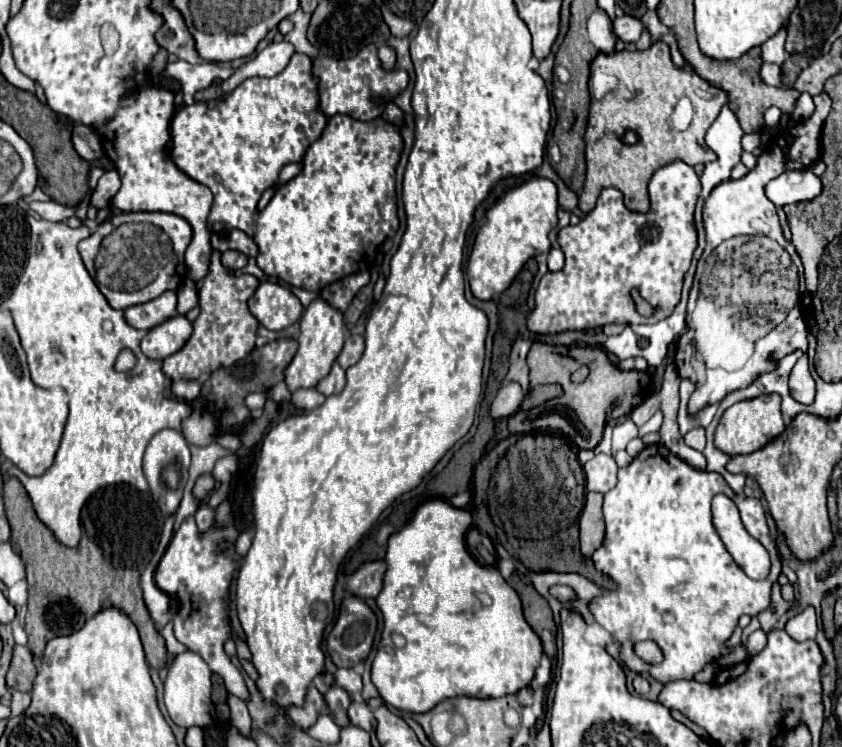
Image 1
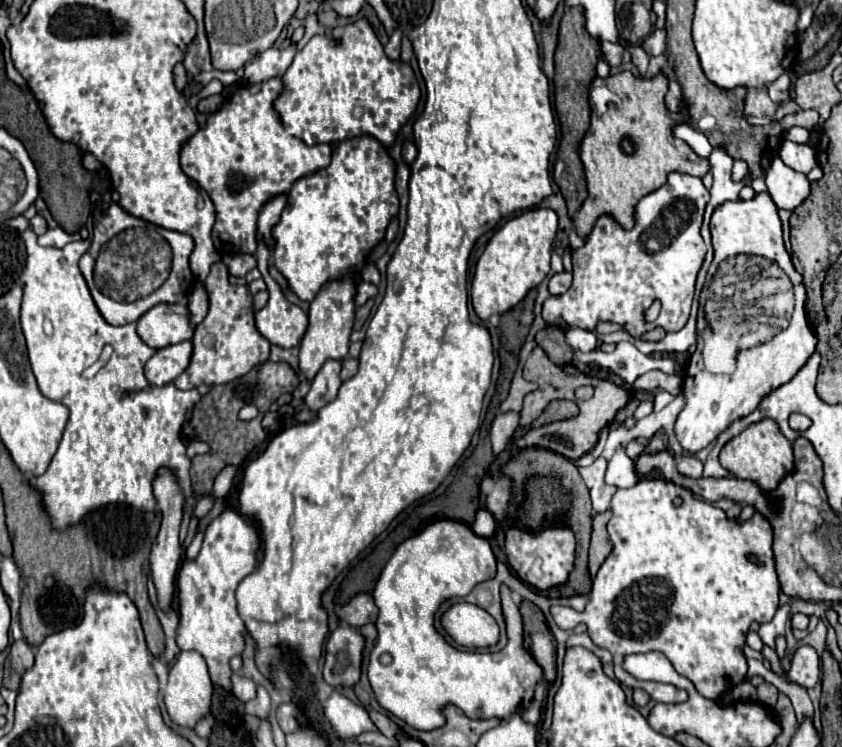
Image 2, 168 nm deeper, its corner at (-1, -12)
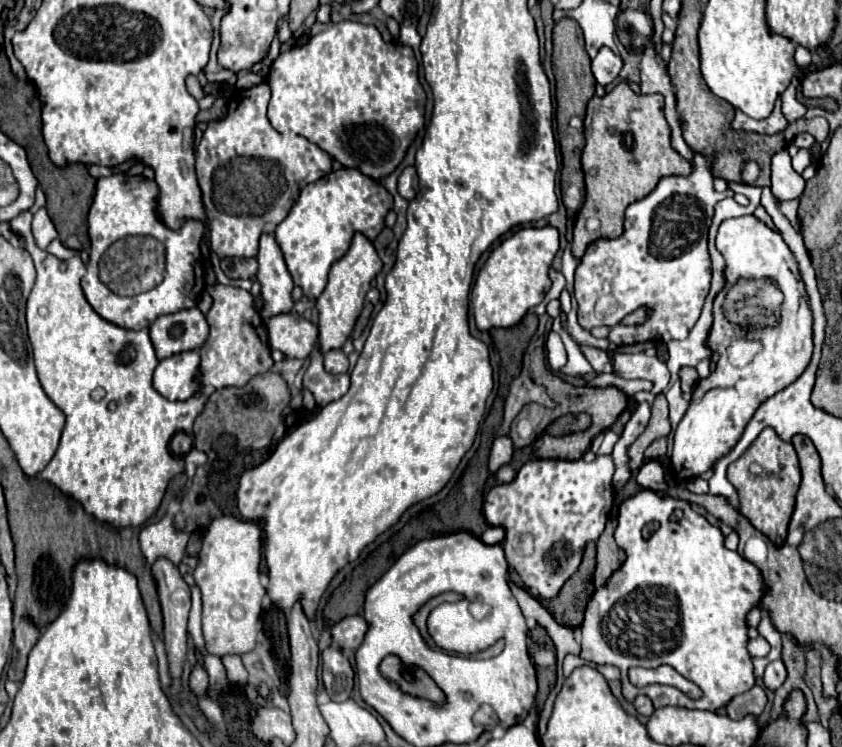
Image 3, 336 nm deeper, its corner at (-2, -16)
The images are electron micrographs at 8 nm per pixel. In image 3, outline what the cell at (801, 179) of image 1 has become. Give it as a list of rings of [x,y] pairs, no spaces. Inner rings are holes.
[[[787,148],[779,150],[775,156],[773,156],[773,162],[771,162],[771,190],[773,190],[773,196],[783,202],[783,200],[795,200],[803,194],[805,190],[805,180],[801,174],[797,174],[791,166],[791,156],[787,152]]]

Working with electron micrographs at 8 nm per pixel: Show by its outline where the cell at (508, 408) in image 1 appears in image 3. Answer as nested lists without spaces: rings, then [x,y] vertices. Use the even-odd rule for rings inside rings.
[[[499,436],[499,438],[493,442],[493,448],[491,448],[489,472],[495,474],[501,466],[509,464],[509,462],[511,462],[511,456],[513,456],[513,442],[509,440],[509,436]]]

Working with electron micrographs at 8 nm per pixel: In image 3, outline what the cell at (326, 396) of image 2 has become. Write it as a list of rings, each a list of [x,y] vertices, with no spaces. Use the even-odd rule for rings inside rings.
[[[329,350],[325,352],[325,370],[329,374],[343,374],[349,370],[349,360],[343,350]]]

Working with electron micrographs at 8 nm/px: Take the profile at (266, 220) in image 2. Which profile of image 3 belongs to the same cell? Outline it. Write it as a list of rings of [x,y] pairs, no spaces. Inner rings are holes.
[[[261,236],[259,244],[259,272],[257,280],[261,284],[261,316],[271,318],[277,314],[293,312],[293,280],[281,256],[281,250],[273,236]]]

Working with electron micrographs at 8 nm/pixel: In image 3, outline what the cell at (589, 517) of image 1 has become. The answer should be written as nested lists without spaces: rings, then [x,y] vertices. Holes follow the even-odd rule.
[[[611,516],[609,524],[605,526],[605,532],[601,534],[599,542],[597,542],[597,570],[593,576],[593,582],[597,588],[603,588],[607,584],[607,580],[611,578],[611,574],[615,570],[619,570],[619,566],[625,562],[625,552],[617,546],[613,532],[617,526],[617,518]]]

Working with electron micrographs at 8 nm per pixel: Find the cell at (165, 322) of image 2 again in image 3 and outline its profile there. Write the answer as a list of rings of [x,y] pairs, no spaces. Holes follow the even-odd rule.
[[[199,308],[159,316],[151,324],[151,340],[157,358],[169,358],[179,352],[199,350],[209,336],[209,326]]]

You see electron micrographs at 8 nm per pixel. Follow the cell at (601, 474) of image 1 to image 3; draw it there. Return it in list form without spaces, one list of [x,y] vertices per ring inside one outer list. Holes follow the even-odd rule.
[[[597,456],[591,464],[583,458],[579,460],[531,460],[527,462],[509,484],[497,484],[485,496],[483,514],[487,508],[485,520],[491,526],[501,526],[505,530],[505,540],[501,548],[507,554],[509,564],[521,576],[527,588],[533,588],[541,598],[555,598],[563,584],[577,572],[585,546],[589,542],[597,542],[609,510],[613,506],[613,478],[615,462],[611,456]]]

